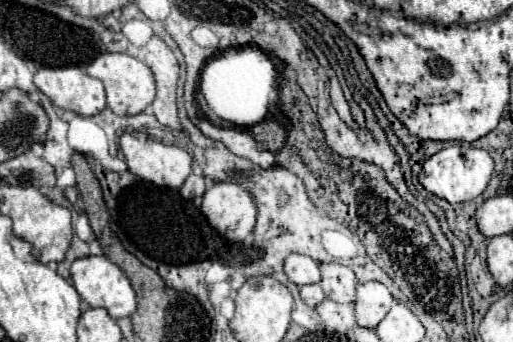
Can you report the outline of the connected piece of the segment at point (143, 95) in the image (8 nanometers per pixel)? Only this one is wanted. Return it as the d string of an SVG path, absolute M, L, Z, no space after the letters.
M103 53L87 67L87 73L105 85L107 107L119 117L143 113L155 99L155 81L151 69L127 53Z

